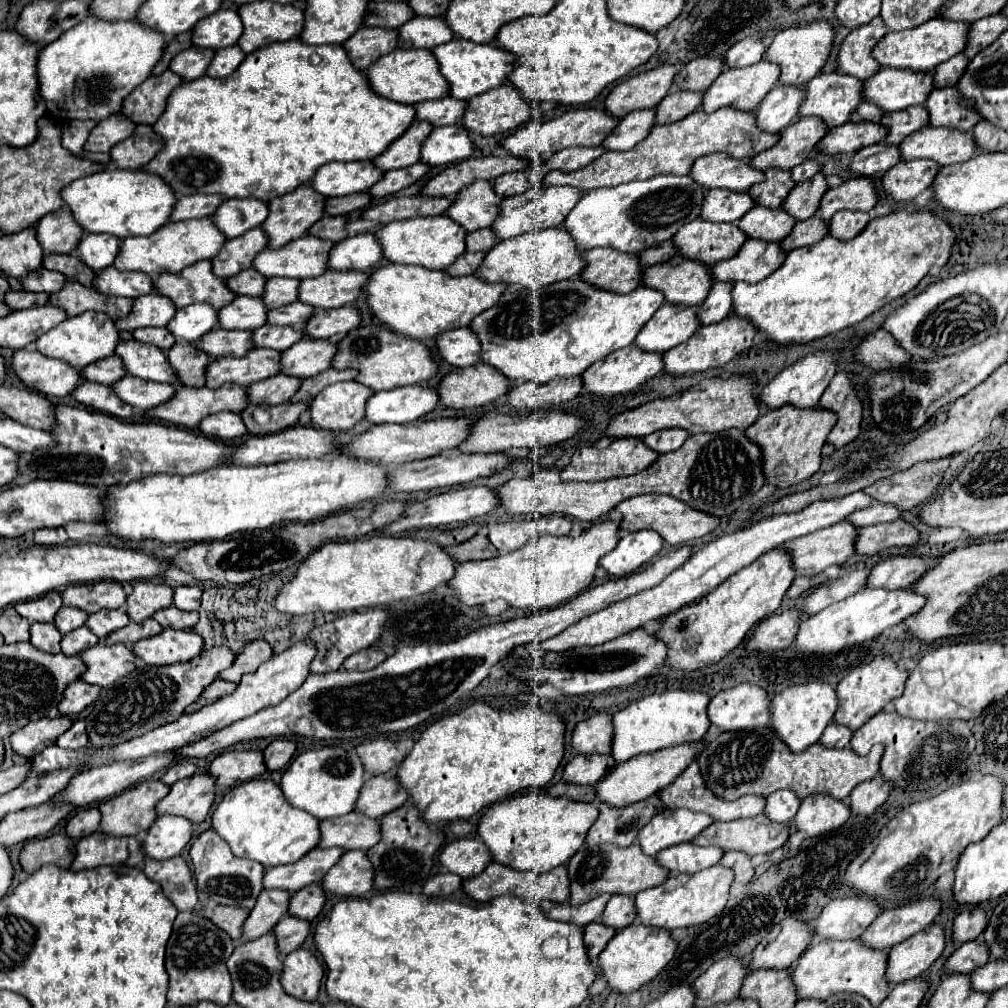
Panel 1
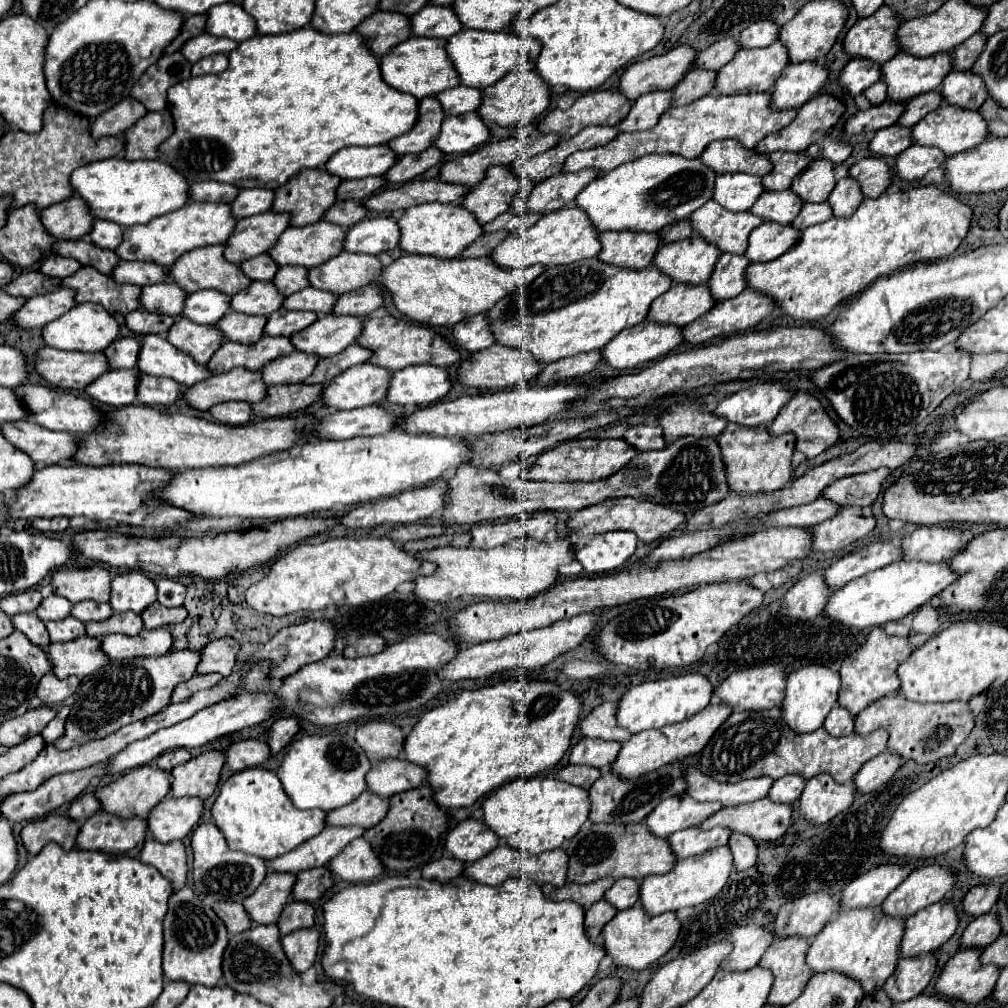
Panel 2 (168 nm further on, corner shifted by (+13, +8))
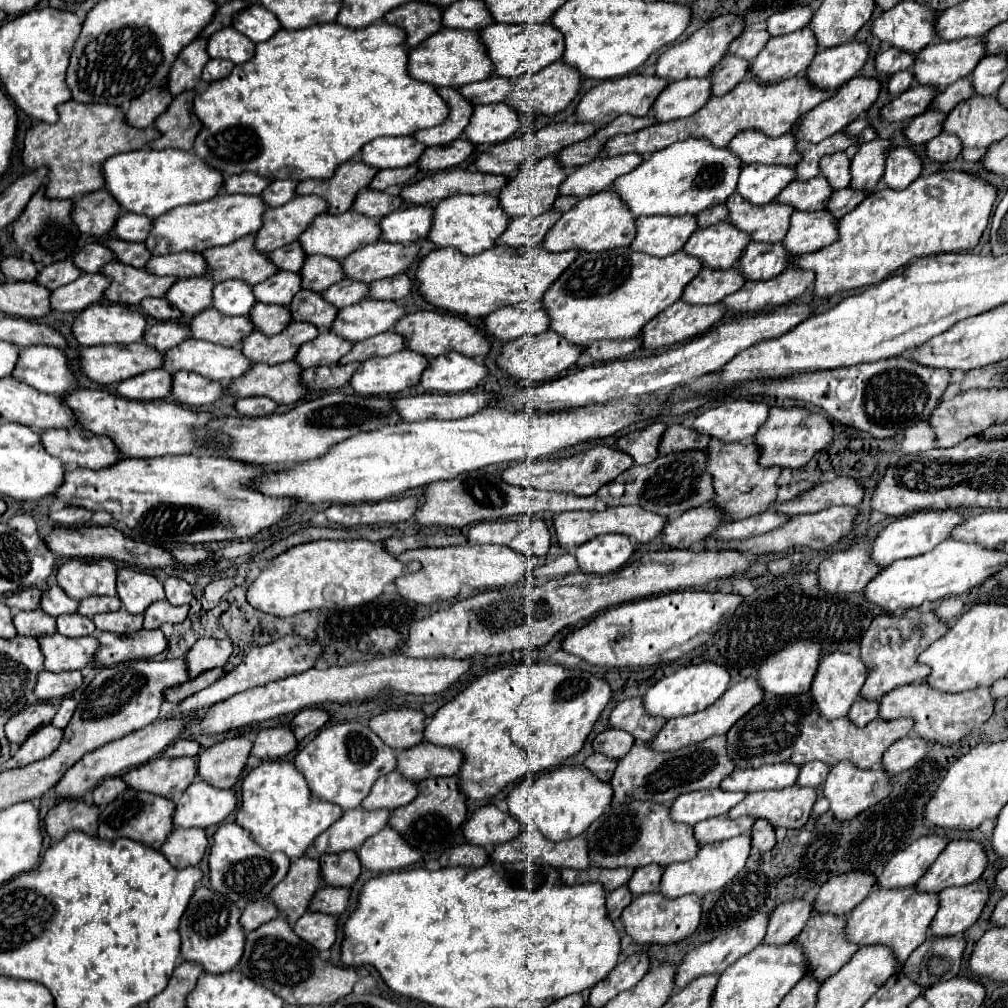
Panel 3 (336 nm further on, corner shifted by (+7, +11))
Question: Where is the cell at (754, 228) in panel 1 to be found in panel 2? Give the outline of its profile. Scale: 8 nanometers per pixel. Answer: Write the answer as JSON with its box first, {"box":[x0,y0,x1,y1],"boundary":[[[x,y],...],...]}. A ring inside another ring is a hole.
{"box":[750,189,804,225],"boundary":[[[790,189],[786,191],[764,191],[758,201],[750,207],[750,213],[762,221],[772,221],[780,225],[792,223],[804,201],[796,197]]]}

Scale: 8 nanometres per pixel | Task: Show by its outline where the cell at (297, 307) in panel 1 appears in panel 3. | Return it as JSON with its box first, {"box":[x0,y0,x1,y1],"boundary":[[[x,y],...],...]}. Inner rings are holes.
{"box":[322,278,370,308],"boundary":[[[346,278],[344,282],[330,286],[322,294],[336,308],[346,308],[346,306],[352,306],[352,304],[368,298],[366,296],[368,292],[370,292],[370,284],[364,284],[364,282],[356,282],[356,280],[348,280]]]}

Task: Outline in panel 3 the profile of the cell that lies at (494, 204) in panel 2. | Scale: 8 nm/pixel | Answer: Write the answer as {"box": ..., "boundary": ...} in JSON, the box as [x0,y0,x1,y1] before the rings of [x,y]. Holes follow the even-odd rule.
{"box":[498,156,568,218],"boundary":[[[556,156],[544,158],[542,162],[536,162],[534,166],[522,166],[518,176],[508,178],[508,184],[498,192],[498,198],[502,202],[502,208],[514,218],[514,216],[540,216],[548,212],[556,198],[560,196],[560,184],[566,180],[568,172],[566,168],[558,162]]]}

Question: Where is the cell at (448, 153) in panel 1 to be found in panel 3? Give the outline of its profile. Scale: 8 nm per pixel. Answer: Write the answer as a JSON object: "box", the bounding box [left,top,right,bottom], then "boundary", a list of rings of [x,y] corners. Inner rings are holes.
{"box":[462,104,520,144],"boundary":[[[486,104],[476,106],[470,118],[470,126],[464,130],[462,138],[474,144],[498,144],[508,140],[520,130],[520,118],[508,104]]]}

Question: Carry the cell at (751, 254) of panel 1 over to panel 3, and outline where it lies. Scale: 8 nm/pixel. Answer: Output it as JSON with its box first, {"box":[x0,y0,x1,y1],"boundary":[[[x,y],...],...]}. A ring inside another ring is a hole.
{"box":[784,210,838,256],"boundary":[[[828,210],[794,212],[790,230],[784,238],[786,250],[794,256],[816,252],[838,240],[838,218]]]}

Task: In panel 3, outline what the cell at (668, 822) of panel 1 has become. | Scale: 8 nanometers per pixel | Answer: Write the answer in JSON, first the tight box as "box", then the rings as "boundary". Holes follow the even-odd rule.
{"box":[672,788,744,826],"boundary":[[[710,788],[710,790],[698,790],[690,794],[682,794],[672,804],[672,818],[676,822],[684,822],[694,826],[696,822],[702,822],[706,818],[722,816],[730,808],[734,808],[738,802],[744,800],[744,792],[726,792],[722,788]]]}

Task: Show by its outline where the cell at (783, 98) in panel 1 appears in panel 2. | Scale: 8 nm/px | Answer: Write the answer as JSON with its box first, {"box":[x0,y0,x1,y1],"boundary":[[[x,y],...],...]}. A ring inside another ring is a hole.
{"box":[768,63,828,111],"boundary":[[[814,63],[788,65],[776,83],[768,89],[770,107],[778,111],[800,109],[810,97],[814,97],[828,79],[828,69]]]}

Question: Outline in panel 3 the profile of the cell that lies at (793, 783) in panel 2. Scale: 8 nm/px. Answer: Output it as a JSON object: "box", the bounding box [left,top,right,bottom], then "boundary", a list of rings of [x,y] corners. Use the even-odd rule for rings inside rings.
{"box":[798,762,830,788],"boundary":[[[808,762],[802,766],[800,770],[800,776],[798,776],[798,782],[800,786],[808,786],[808,788],[820,788],[820,784],[826,780],[830,772],[830,766],[824,764],[824,762]]]}

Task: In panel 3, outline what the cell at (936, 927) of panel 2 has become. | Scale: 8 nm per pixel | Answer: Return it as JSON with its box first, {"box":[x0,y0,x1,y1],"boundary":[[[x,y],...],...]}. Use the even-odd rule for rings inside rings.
{"box":[930,880,990,936],"boundary":[[[984,880],[942,890],[940,908],[930,926],[934,936],[960,936],[980,918],[988,896],[990,888]]]}

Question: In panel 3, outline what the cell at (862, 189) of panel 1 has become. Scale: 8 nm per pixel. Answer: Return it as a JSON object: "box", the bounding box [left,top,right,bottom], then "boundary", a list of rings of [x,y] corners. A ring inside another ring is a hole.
{"box":[882,146,922,190],"boundary":[[[900,146],[894,148],[886,158],[886,170],[882,182],[888,188],[900,190],[910,186],[920,176],[920,172],[922,172],[922,158],[910,146]]]}

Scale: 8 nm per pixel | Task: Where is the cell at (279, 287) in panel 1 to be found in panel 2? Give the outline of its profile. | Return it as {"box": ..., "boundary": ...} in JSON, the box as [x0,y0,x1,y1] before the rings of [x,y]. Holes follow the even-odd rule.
{"box":[272,265,308,297],"boundary":[[[288,265],[288,267],[280,267],[278,273],[274,275],[272,283],[276,285],[276,289],[280,291],[280,295],[290,297],[292,293],[308,287],[306,281],[306,269],[304,267],[296,267],[296,265]]]}

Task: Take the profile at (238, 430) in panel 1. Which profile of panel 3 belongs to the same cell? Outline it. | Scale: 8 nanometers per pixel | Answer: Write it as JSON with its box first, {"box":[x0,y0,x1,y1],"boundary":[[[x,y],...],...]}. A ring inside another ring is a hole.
{"box":[236,396,278,416],"boundary":[[[250,396],[250,398],[240,398],[236,402],[236,410],[242,416],[268,416],[276,408],[278,408],[278,404],[266,396]]]}

